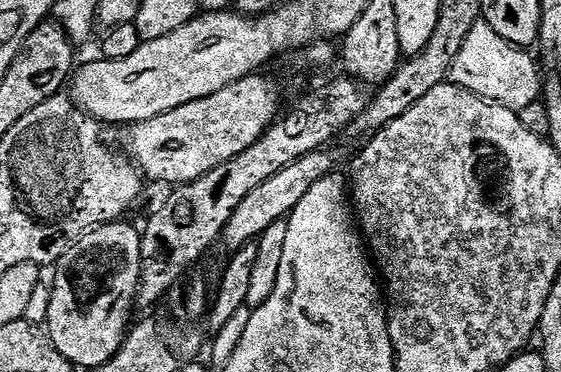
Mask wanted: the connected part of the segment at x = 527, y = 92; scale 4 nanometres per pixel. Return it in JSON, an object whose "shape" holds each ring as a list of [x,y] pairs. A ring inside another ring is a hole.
{"shape":[[[482,19],[475,23],[475,27],[471,27],[463,48],[459,55],[455,55],[448,80],[483,99],[516,111],[527,107],[527,103],[535,103],[543,93],[543,78],[531,54],[518,45],[507,43],[507,39],[495,32],[495,27]]]}

